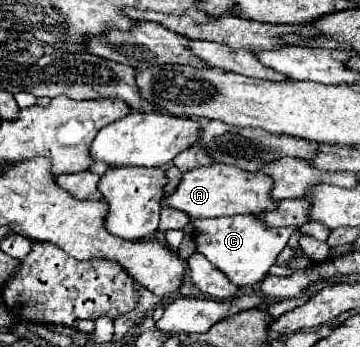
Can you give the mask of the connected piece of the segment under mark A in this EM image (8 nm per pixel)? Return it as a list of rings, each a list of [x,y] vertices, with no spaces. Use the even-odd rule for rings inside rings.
[[[210,164],[188,170],[178,188],[162,200],[164,208],[174,208],[194,218],[216,218],[230,214],[258,214],[262,208],[274,208],[274,200],[270,200],[270,180],[262,176],[262,172],[244,172],[240,168],[228,164]]]

